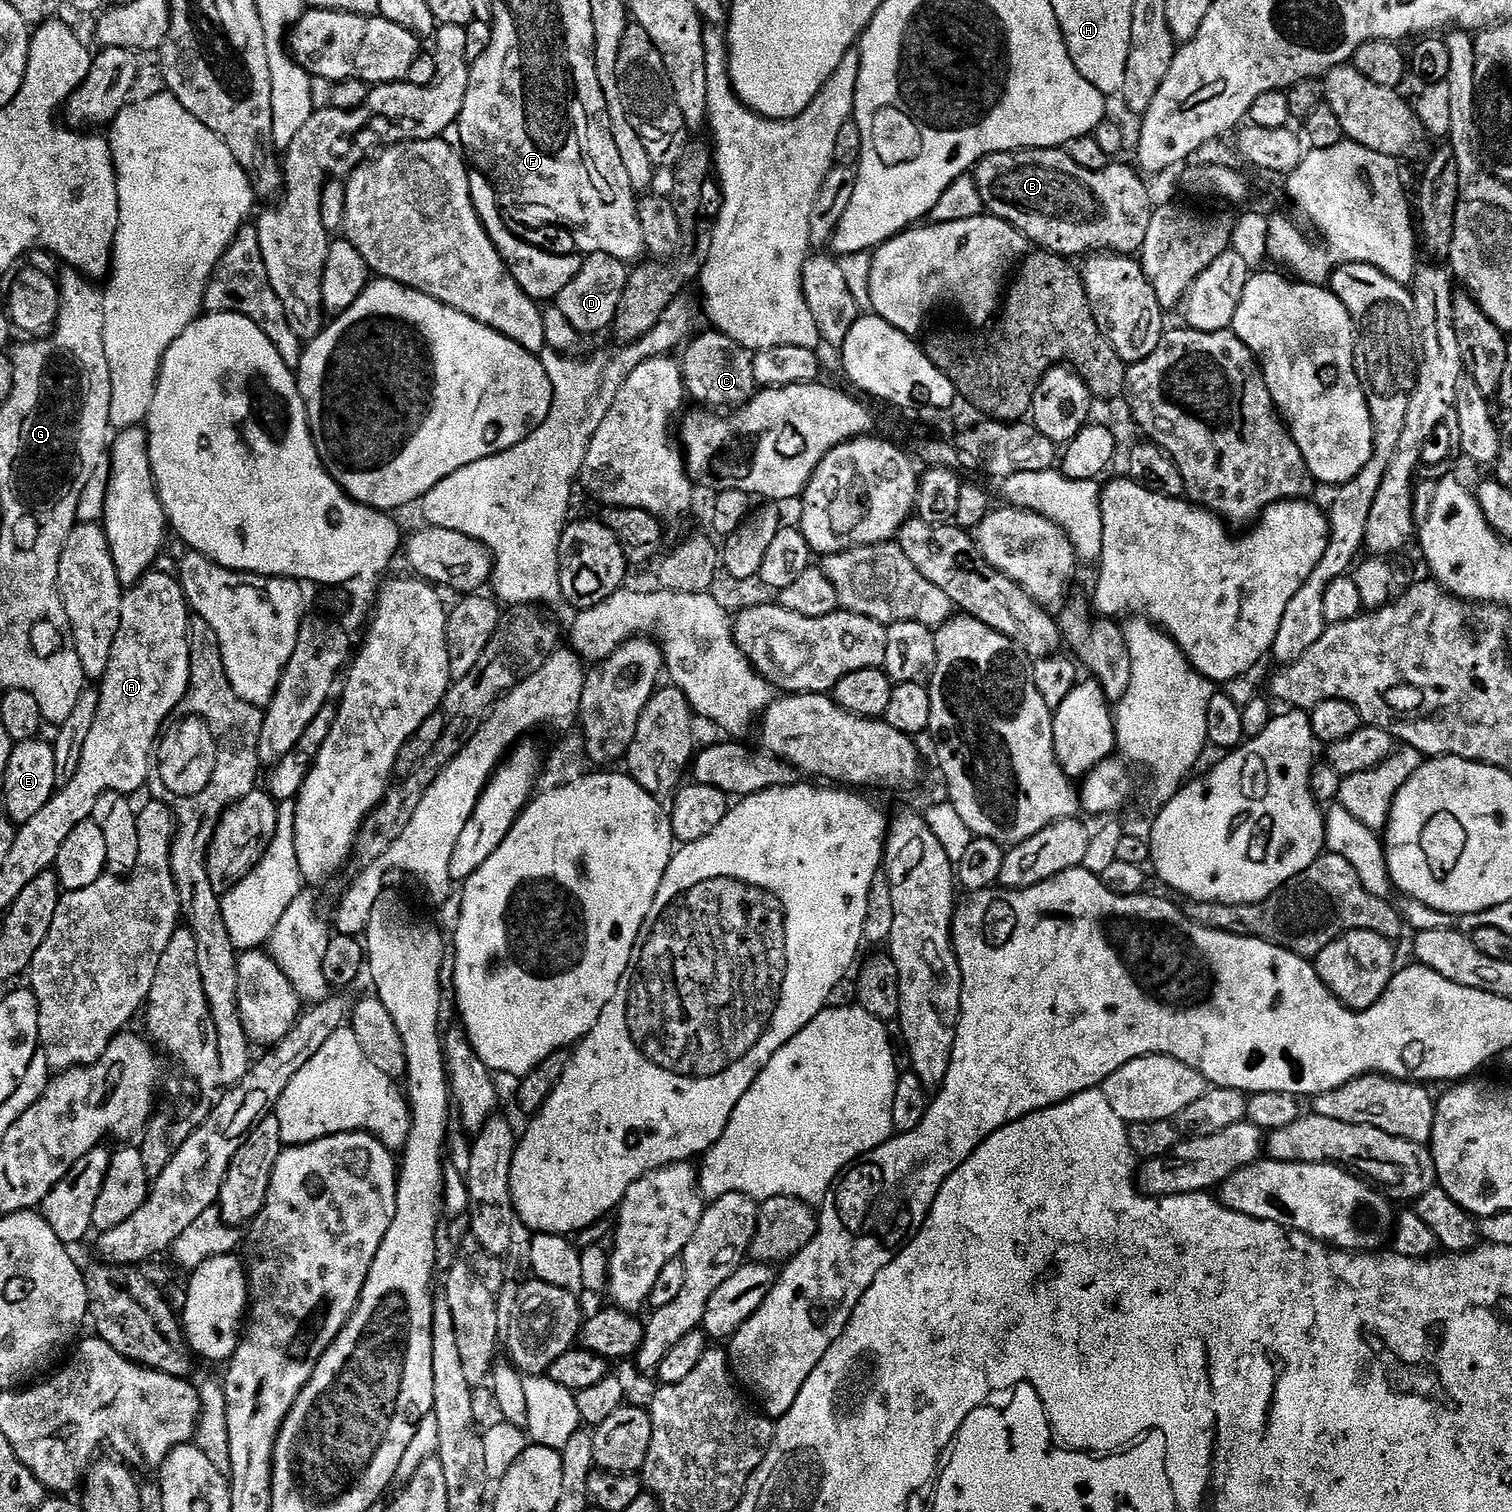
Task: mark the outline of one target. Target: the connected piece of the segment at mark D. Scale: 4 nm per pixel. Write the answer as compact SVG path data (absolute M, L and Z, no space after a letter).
M593 252L583 257L578 274L555 297L554 304L562 310L566 322L581 334L605 332L611 329L616 320L618 302L622 302L622 290L628 281L629 269L625 261L610 258L610 254Z

